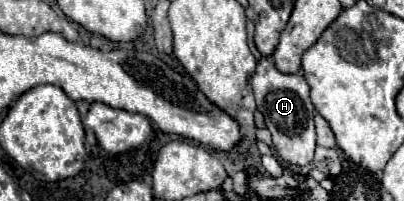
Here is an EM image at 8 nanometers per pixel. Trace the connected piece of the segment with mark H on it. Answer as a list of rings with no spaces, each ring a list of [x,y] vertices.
[[[261,55],[257,69],[251,77],[251,87],[255,91],[257,109],[265,117],[265,125],[273,137],[275,155],[293,167],[309,167],[315,151],[315,125],[313,115],[315,107],[309,99],[309,85],[299,73],[281,73],[269,55]]]

